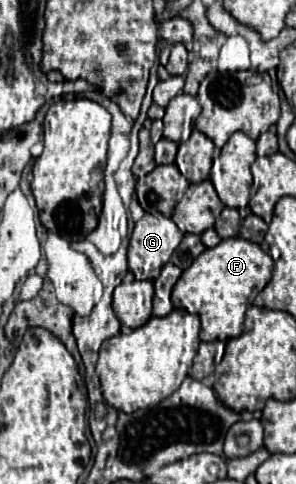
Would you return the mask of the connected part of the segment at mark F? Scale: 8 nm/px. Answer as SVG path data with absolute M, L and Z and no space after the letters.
M242 237L222 239L216 247L200 253L194 263L184 269L172 289L172 305L196 313L202 321L202 341L228 341L242 333L244 313L254 297L266 287L274 271L274 261L256 243Z

